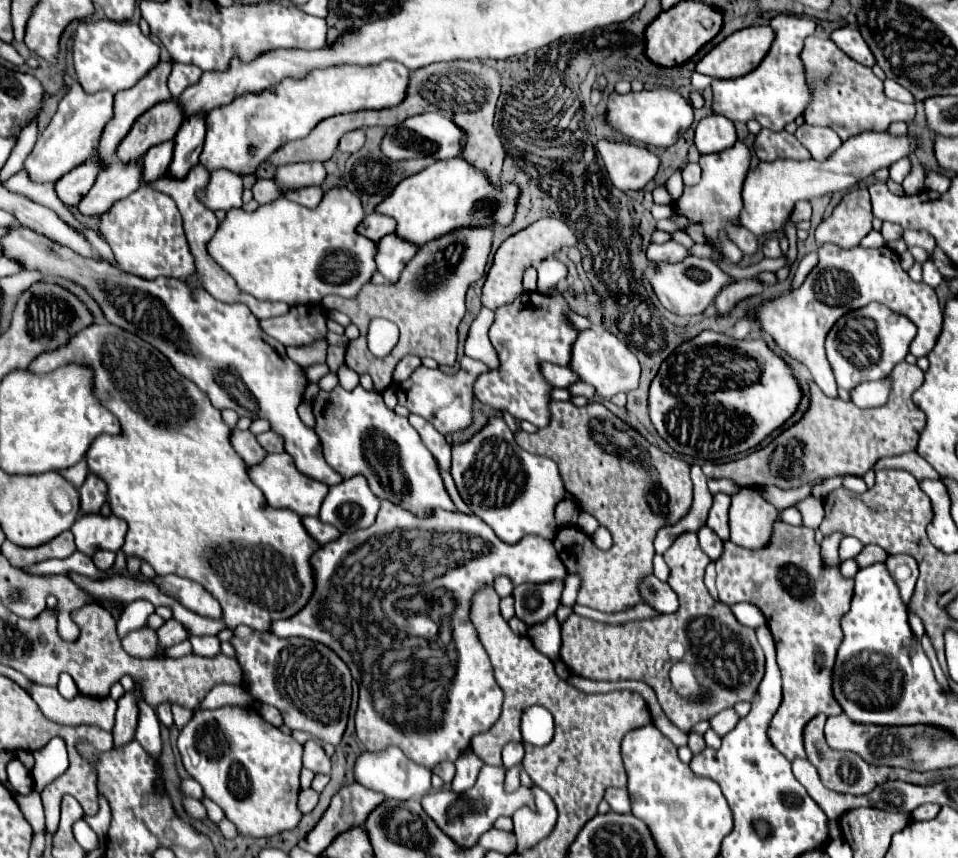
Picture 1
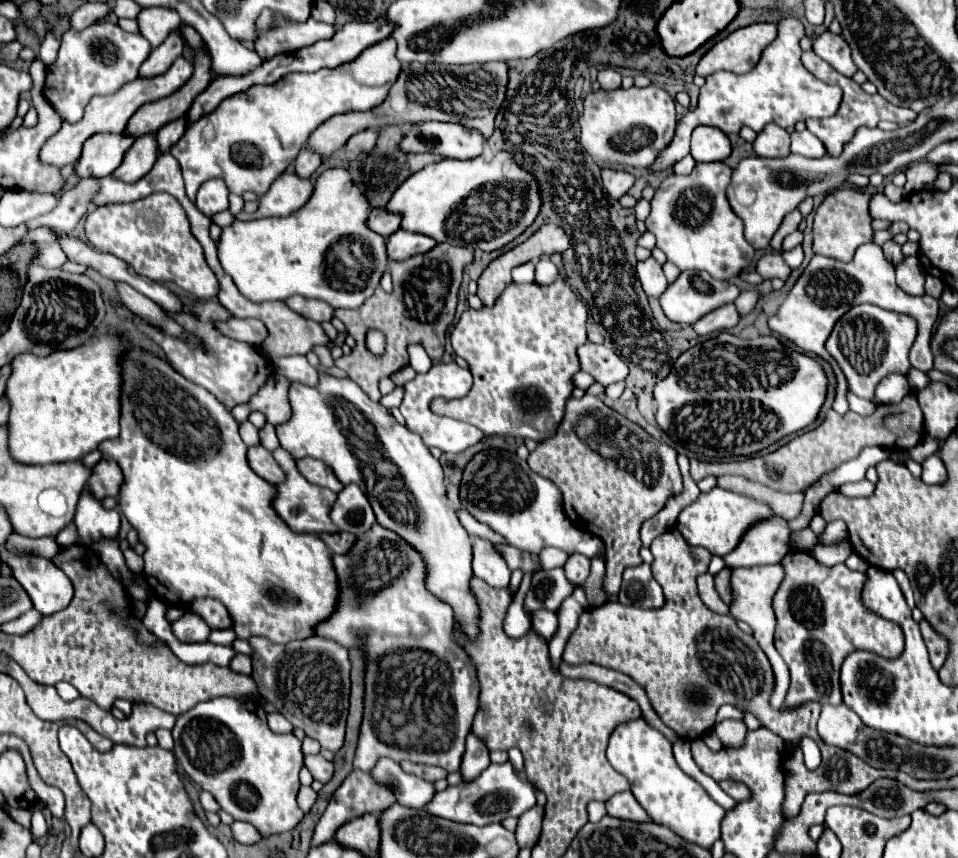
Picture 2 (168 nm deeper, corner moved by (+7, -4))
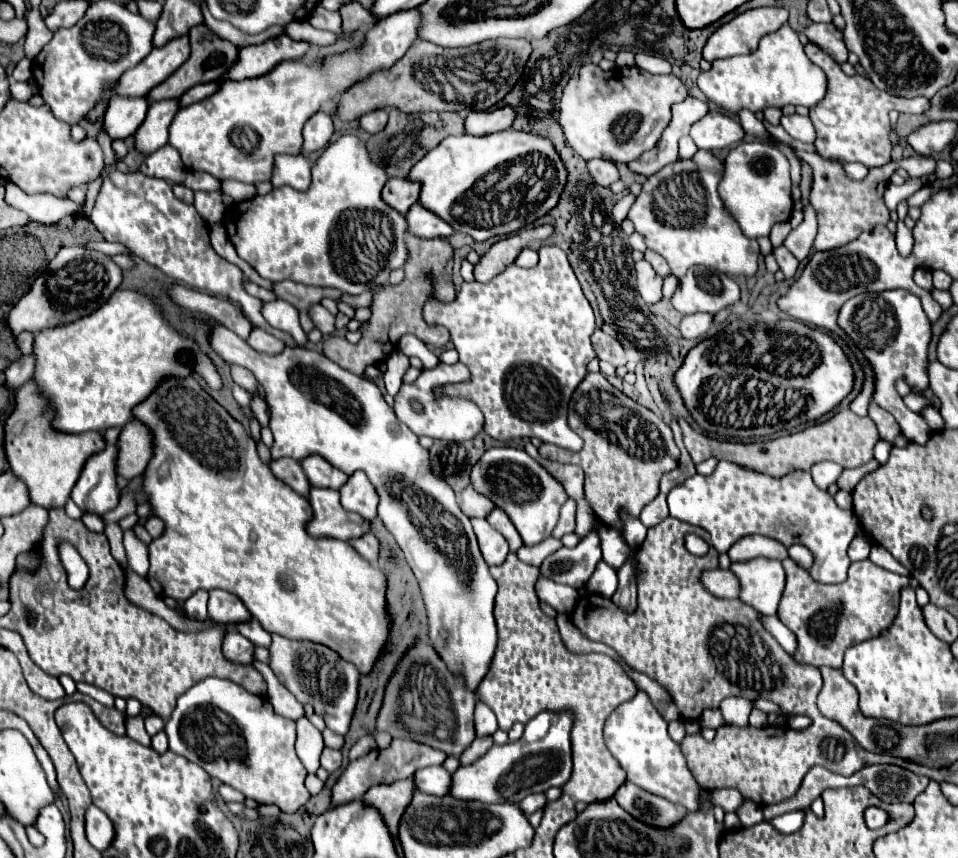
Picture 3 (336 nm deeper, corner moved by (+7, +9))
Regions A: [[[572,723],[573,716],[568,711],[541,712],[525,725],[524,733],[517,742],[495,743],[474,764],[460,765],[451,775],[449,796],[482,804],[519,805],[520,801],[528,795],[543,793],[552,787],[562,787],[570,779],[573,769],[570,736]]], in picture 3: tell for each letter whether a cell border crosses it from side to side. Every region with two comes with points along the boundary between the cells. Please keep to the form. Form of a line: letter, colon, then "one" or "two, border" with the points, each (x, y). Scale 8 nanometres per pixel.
A: one

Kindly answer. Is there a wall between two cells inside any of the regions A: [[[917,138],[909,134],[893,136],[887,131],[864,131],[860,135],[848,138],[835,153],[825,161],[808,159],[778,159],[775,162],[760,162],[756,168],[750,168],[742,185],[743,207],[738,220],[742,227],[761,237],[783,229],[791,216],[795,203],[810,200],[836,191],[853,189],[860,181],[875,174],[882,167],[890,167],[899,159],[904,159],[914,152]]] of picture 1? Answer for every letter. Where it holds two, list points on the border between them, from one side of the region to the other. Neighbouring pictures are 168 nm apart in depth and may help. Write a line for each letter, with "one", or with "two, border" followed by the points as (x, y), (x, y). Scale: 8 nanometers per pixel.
A: one

